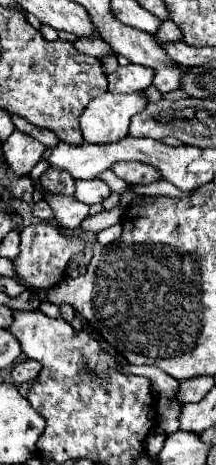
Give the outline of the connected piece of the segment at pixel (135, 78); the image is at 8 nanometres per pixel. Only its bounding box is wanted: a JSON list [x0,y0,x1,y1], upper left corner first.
[107,65,153,93]

